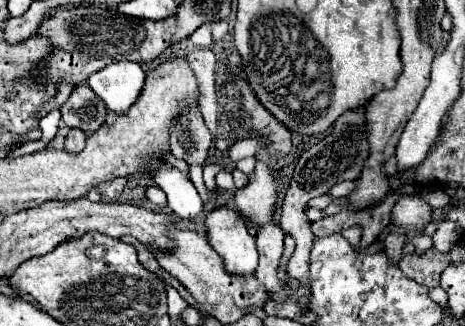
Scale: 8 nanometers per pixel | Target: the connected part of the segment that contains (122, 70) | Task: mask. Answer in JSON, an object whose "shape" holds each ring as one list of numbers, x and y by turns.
{"shape":[[115,62,89,78,93,92,115,114,127,114,145,84,145,72,137,62]]}

